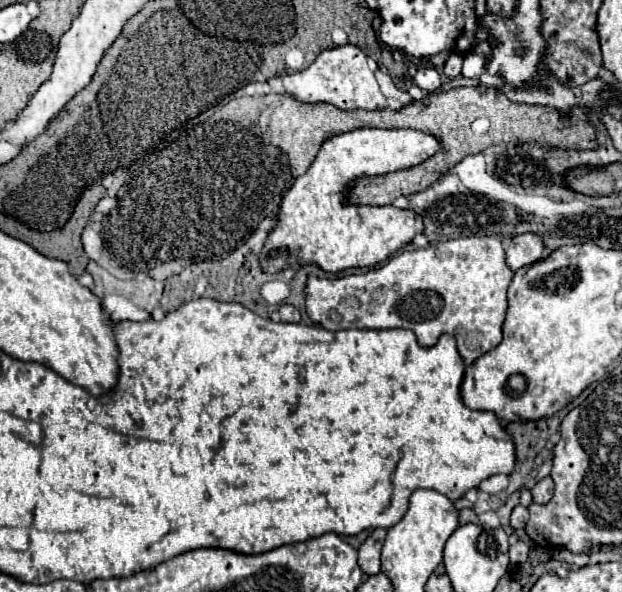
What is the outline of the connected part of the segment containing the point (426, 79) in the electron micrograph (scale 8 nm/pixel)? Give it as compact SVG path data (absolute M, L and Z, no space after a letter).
M424 68L424 70L418 70L416 76L414 76L414 84L418 84L424 92L438 92L442 88L442 80L440 80L440 74L436 72L436 68Z

